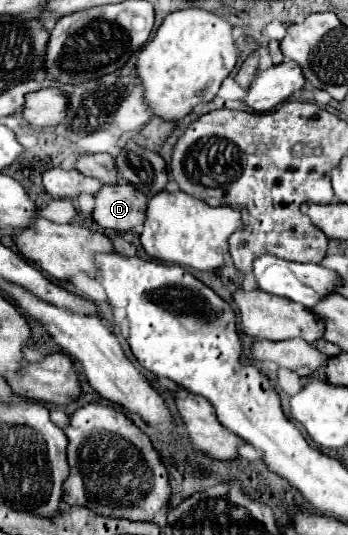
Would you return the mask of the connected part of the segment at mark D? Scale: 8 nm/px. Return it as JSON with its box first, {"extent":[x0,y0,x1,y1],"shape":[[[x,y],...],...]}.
{"extent":[93,184,147,232],"shape":[[[131,184],[103,186],[95,196],[93,220],[105,230],[129,232],[145,222],[145,210],[147,198]]]}

